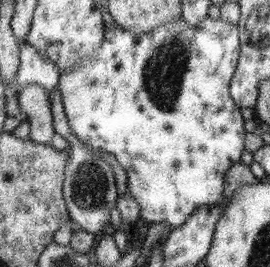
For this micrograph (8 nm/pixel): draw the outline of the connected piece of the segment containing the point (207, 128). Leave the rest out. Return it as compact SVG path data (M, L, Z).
M209 16L199 22L198 26L191 26L181 18L165 24L154 32L145 32L144 34L132 33L111 21L107 28L106 40L99 48L98 54L90 59L84 59L83 63L76 63L71 71L66 71L59 76L57 89L61 92L63 109L72 132L84 144L94 149L103 150L116 158L118 164L128 174L128 194L139 204L140 216L148 224L166 222L175 229L186 223L199 207L218 204L223 199L227 172L238 162L241 162L240 158L244 152L244 136L246 136L244 134L244 118L240 116L240 108L235 104L235 99L230 93L231 80L238 68L242 46L242 41L239 38L239 25L222 18L212 19Z

